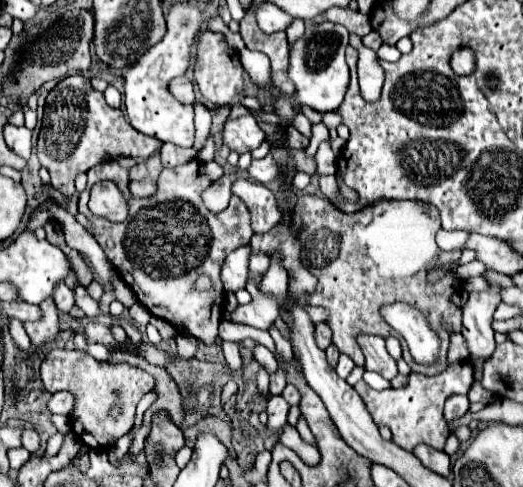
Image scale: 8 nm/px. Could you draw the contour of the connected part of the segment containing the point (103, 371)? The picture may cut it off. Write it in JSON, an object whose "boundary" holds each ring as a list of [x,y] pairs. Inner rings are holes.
{"boundary":[[[53,348],[49,354],[45,354],[41,362],[41,380],[49,392],[69,390],[75,396],[75,408],[71,412],[71,430],[77,434],[79,440],[81,434],[87,434],[99,442],[99,444],[87,444],[89,448],[109,448],[119,440],[119,436],[127,434],[133,426],[137,402],[147,390],[155,388],[153,376],[149,376],[139,368],[127,364],[99,362],[89,354],[65,348],[63,350]],[[115,392],[119,392],[121,398],[121,414],[117,418],[111,418],[109,410],[113,406]]]}

